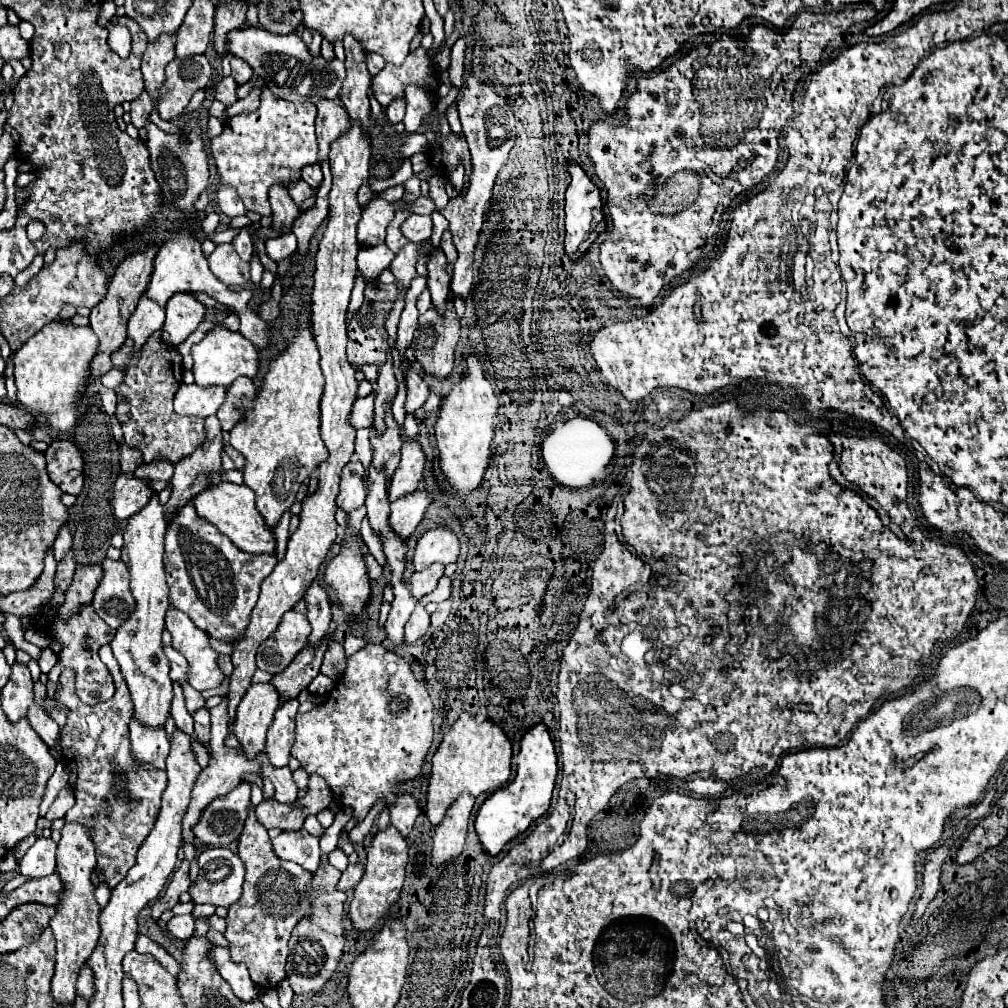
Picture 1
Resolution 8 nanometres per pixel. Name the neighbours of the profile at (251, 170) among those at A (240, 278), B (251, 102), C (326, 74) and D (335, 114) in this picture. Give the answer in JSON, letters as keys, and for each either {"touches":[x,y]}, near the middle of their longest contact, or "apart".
{"A":"apart","B":{"touches":[248,110]},"C":{"touches":[287,99]},"D":{"touches":[315,133]}}

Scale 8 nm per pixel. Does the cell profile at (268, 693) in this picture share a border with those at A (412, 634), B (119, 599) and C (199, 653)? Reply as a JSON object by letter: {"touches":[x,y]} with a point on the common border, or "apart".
{"A":"apart","B":"apart","C":"apart"}

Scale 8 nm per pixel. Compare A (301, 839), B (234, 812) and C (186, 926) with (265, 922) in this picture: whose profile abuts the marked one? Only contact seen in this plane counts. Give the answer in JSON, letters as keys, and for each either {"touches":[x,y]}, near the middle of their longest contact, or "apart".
{"A":{"touches":[289,861]},"B":{"touches":[244,822]},"C":"apart"}

